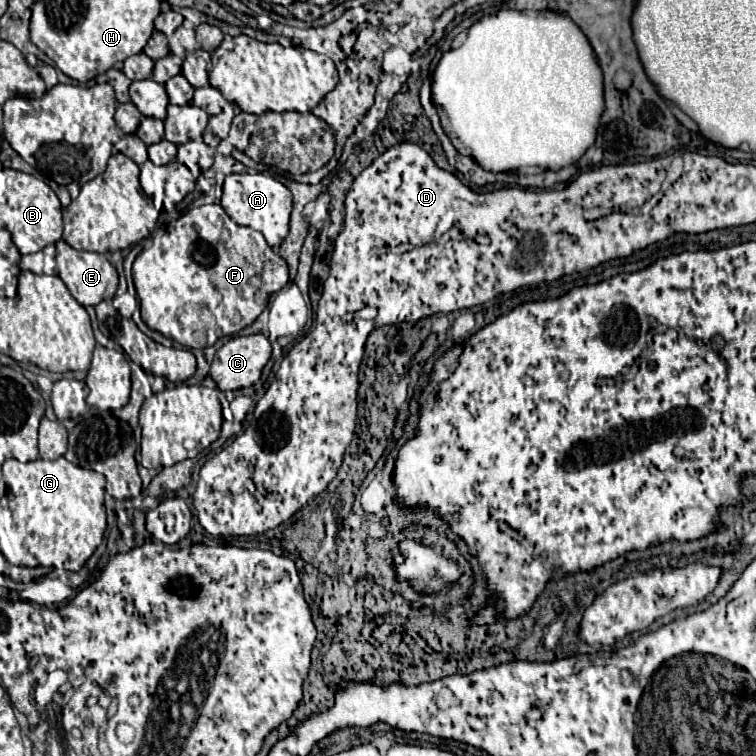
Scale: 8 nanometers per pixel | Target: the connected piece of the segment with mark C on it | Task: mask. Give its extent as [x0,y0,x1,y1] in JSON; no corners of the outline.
[210,336,272,390]

